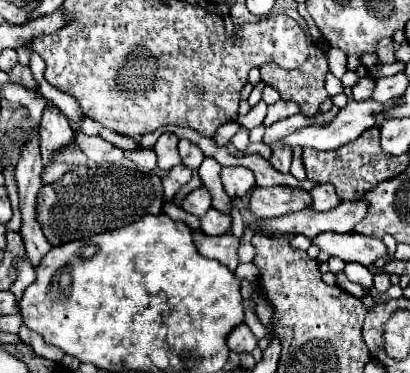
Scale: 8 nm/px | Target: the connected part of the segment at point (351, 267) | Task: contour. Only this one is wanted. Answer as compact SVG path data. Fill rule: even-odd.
M356 262L346 264L344 274L348 276L350 282L358 282L358 284L362 284L362 286L366 286L366 288L372 286L372 274L370 274L368 268L362 266L362 264L356 264Z

